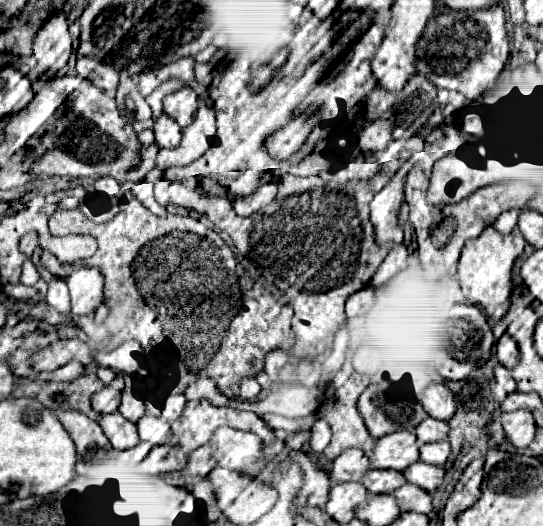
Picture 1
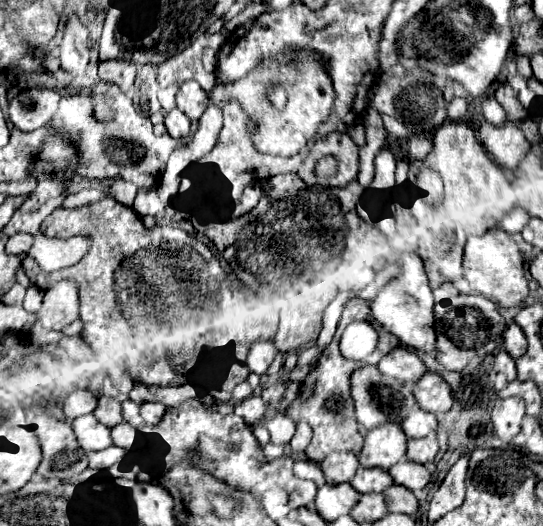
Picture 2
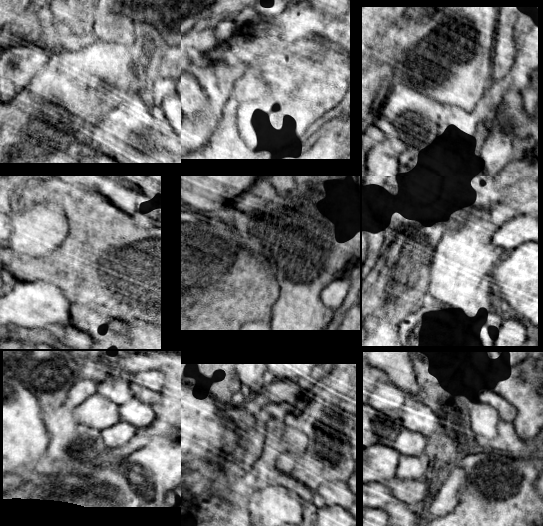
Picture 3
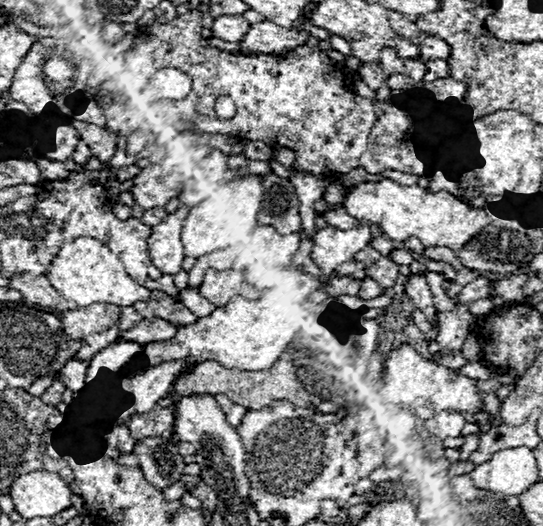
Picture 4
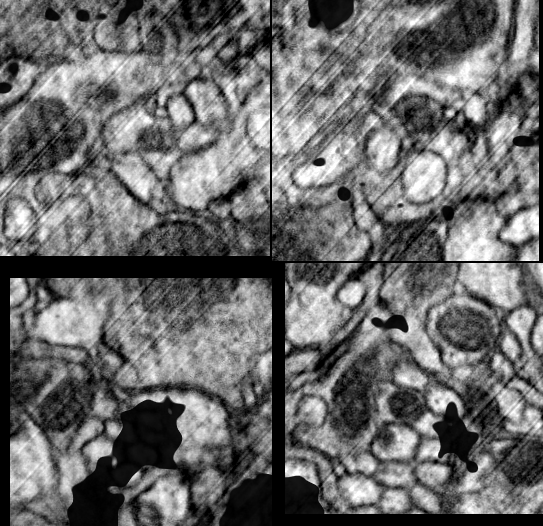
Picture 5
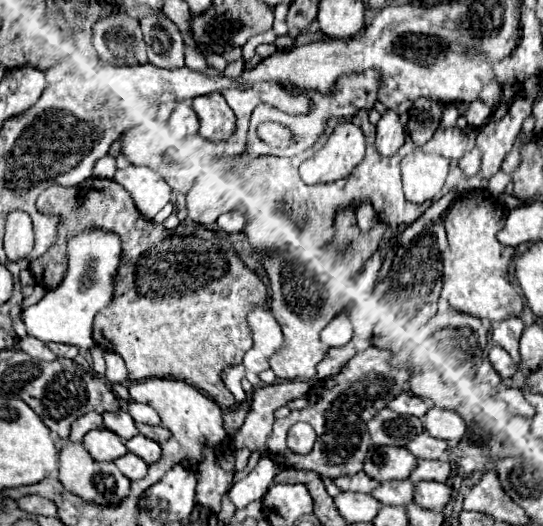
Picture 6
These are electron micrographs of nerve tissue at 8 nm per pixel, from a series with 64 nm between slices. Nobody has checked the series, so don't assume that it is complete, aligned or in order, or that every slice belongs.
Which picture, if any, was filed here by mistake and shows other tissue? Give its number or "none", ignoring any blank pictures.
4

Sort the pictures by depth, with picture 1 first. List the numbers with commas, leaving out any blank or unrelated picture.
1, 2, 3, 5, 6

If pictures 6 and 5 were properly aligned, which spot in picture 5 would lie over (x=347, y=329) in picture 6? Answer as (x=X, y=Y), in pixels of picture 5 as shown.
(x=358, y=290)

